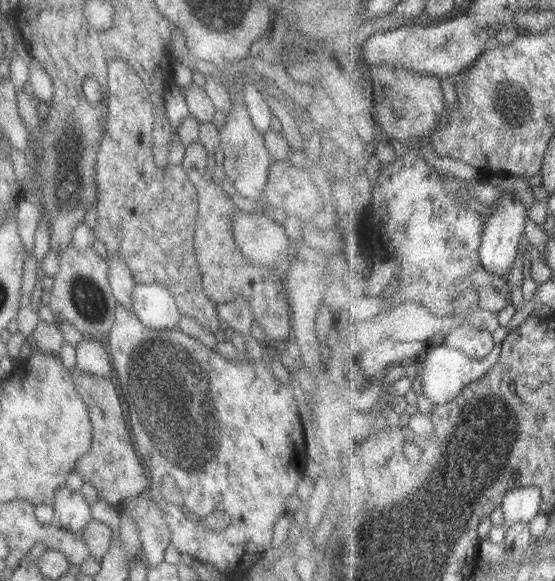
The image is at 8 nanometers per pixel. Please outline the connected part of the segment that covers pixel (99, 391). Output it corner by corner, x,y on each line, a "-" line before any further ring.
71,368
71,384
87,408
91,426
91,445
76,462
74,471
83,483
97,491
98,501
118,507
125,499
144,494
148,487
146,470
131,447
132,437
127,427
123,401
117,385
109,378

